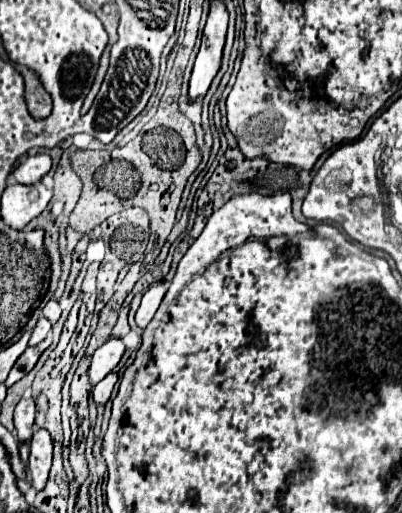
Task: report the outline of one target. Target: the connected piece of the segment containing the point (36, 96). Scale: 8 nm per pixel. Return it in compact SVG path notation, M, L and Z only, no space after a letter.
M22 71L24 75L24 85L26 85L26 93L24 93L24 99L26 99L26 105L28 105L28 111L34 119L38 117L48 117L50 111L52 111L52 101L50 101L50 95L44 91L44 87L36 81L34 73L32 71Z

